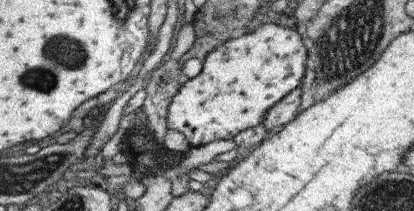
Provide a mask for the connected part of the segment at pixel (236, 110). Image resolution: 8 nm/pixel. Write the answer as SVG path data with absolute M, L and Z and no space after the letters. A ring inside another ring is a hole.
M260 25L243 37L231 39L211 51L199 75L179 86L166 107L166 126L183 133L190 146L231 140L239 131L257 125L263 113L295 89L303 77L305 47L288 26Z

